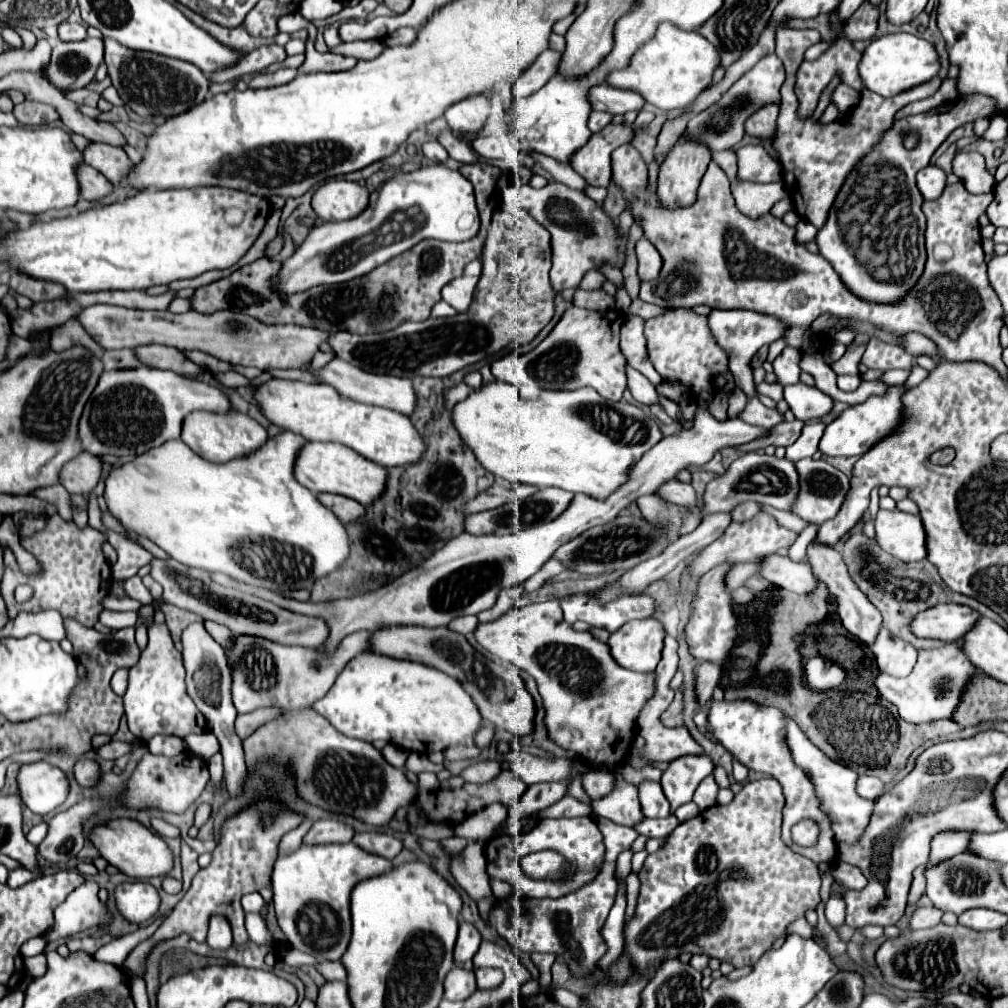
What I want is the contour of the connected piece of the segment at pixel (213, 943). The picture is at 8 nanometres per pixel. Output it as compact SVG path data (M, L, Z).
M211 917L209 923L209 935L207 935L207 945L215 951L225 951L233 943L231 937L231 927L225 921L225 917Z

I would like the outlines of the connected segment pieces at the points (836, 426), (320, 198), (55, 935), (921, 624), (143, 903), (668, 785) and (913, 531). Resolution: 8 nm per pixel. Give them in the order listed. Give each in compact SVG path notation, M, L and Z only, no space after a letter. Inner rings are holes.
M889 389L889 393L881 397L869 397L865 403L847 407L833 423L825 427L825 433L819 441L819 451L829 457L849 457L849 455L863 455L869 451L879 439L889 435L893 427L901 419L901 395L903 389Z
M335 179L323 183L313 195L313 209L321 221L347 221L369 205L369 191L359 183Z
M85 877L85 883L79 885L57 909L55 909L55 925L45 933L47 941L57 941L61 937L79 933L93 925L107 923L105 903L97 897L99 887L91 877Z
M935 605L913 619L913 633L917 637L931 637L941 641L959 641L973 629L981 615L967 605Z
M147 881L121 883L115 887L113 895L119 913L135 925L143 925L153 919L161 905L159 891Z
M687 755L671 761L661 777L661 787L671 803L671 811L689 803L697 785L713 771L713 761L707 755Z
M879 509L873 523L877 543L883 551L891 553L893 557L905 563L925 559L925 531L919 515L903 513L899 509Z

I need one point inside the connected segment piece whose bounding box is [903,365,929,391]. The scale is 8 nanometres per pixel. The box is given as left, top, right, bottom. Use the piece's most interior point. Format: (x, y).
(918, 373)

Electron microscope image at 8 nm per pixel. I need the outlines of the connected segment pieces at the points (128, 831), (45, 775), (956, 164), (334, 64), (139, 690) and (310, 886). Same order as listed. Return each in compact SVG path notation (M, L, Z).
M115 819L103 827L97 827L93 833L93 843L99 849L101 857L107 859L109 865L117 867L121 873L133 879L151 879L151 877L165 877L173 869L173 851L169 845L145 825L133 819Z
M45 761L23 765L17 783L23 803L41 817L55 811L69 795L67 775Z
M957 153L953 159L953 173L969 193L987 193L995 187L995 177L987 171L981 153Z
M307 45L307 59L301 65L303 73L313 73L313 71L347 71L353 69L359 59L355 57L345 57L337 53L317 53L313 45Z
M141 605L137 611L143 617L149 633L149 645L141 653L141 665L131 667L129 685L123 695L125 715L129 723L129 731L147 741L157 733L185 737L187 733L203 733L205 717L197 711L193 699L185 691L185 667L181 661L181 653L175 649L169 629L165 623L155 623L153 605Z
M353 841L305 845L277 857L273 867L273 905L281 931L289 943L319 961L337 961L345 953L351 937L349 895L363 877L381 875L391 869L391 861L363 851Z

